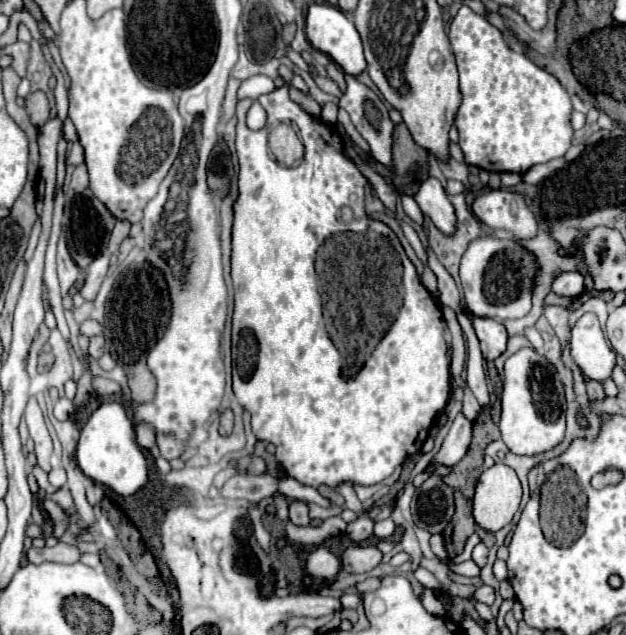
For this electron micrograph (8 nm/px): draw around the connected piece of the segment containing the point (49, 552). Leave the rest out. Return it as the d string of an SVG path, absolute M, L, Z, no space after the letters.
M59 541L55 547L43 547L35 549L31 547L27 551L27 557L31 563L43 563L43 561L55 561L55 563L77 563L81 559L83 551L77 545L69 545Z

